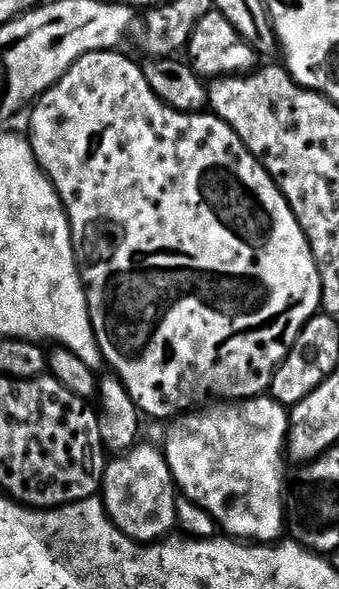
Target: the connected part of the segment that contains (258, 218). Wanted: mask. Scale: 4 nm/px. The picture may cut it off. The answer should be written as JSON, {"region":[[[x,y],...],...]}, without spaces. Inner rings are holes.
{"region":[[[102,50],[96,54],[81,56],[81,60],[77,60],[67,69],[63,79],[56,82],[55,85],[51,86],[44,94],[39,95],[37,101],[30,107],[30,110],[32,110],[29,141],[33,152],[37,156],[39,166],[49,176],[49,180],[53,184],[53,188],[57,192],[61,204],[65,208],[67,219],[71,225],[71,239],[73,240],[73,248],[75,249],[75,260],[79,263],[79,275],[83,277],[83,287],[87,289],[87,299],[89,300],[90,333],[97,336],[97,344],[103,353],[104,363],[106,363],[108,367],[111,365],[112,368],[115,369],[112,371],[123,381],[125,388],[129,392],[129,396],[133,396],[135,407],[138,408],[140,415],[147,417],[148,414],[151,418],[167,418],[166,420],[174,420],[181,414],[198,410],[208,404],[217,402],[239,402],[243,398],[257,398],[266,395],[271,389],[271,381],[275,378],[277,368],[289,356],[289,352],[293,348],[297,336],[301,336],[305,324],[309,324],[309,320],[320,313],[323,304],[321,276],[319,275],[317,264],[313,260],[311,241],[305,236],[301,224],[297,224],[297,216],[293,216],[293,212],[289,208],[285,196],[279,191],[275,181],[271,179],[271,173],[251,155],[249,148],[245,148],[245,144],[237,136],[237,132],[233,132],[233,128],[229,128],[229,124],[225,124],[225,120],[221,120],[216,114],[210,112],[174,110],[172,106],[162,102],[153,92],[149,80],[145,80],[142,65],[140,65],[138,61],[135,63],[133,59],[126,58],[125,55],[119,53],[123,52]]]}

